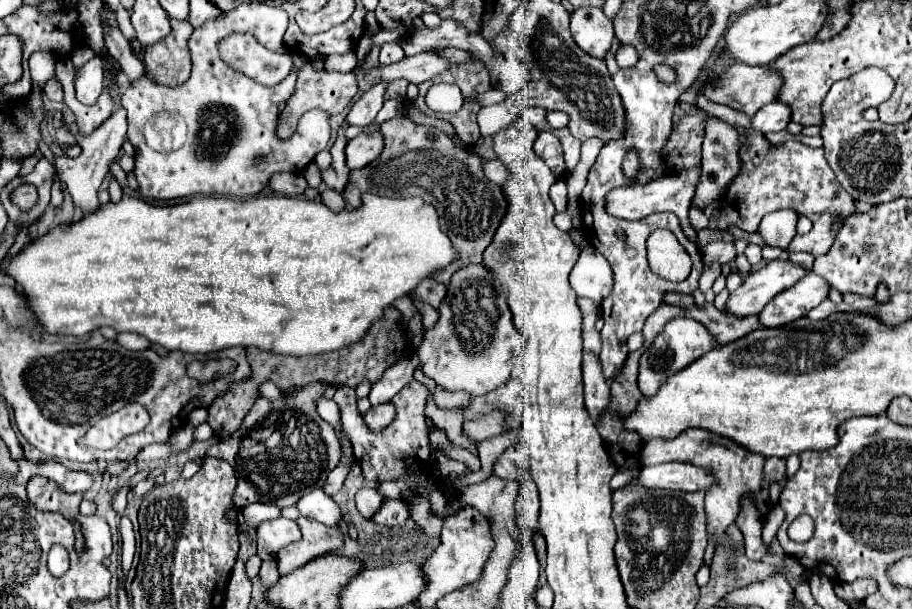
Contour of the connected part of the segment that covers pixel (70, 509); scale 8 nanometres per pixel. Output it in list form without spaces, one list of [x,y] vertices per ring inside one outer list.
[[[36,475],[28,483],[28,495],[30,495],[32,505],[38,511],[54,511],[54,513],[60,513],[74,523],[76,532],[75,548],[78,553],[82,553],[84,551],[84,537],[80,531],[80,525],[76,521],[78,505],[82,501],[82,493],[66,493],[52,479]]]

